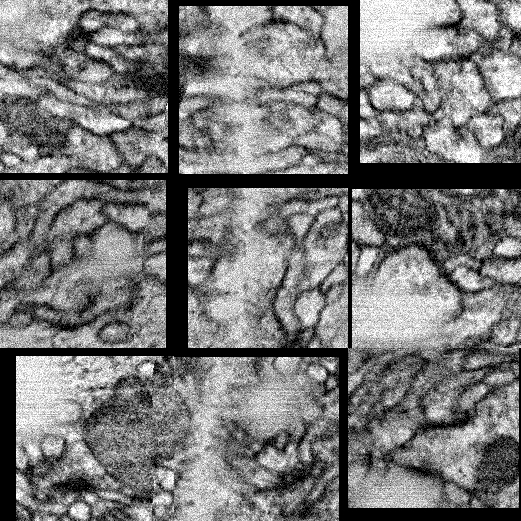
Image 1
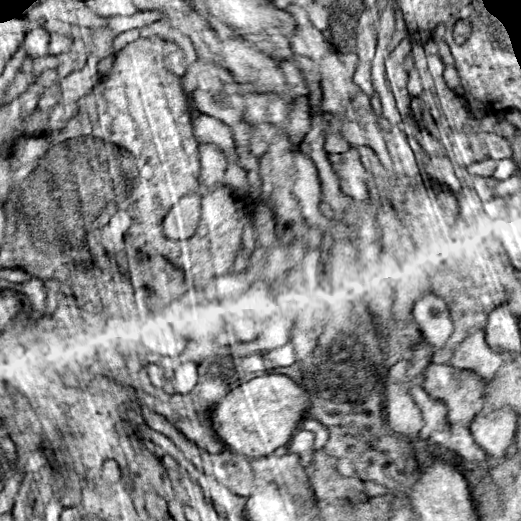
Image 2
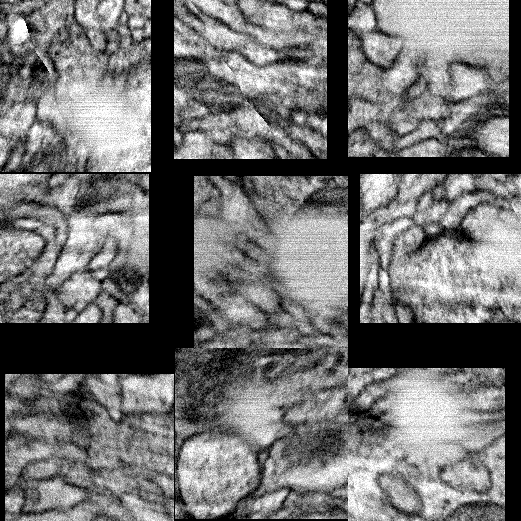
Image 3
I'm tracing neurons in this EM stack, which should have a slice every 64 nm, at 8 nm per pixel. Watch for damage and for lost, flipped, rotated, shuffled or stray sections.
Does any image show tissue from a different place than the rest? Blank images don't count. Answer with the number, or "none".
none

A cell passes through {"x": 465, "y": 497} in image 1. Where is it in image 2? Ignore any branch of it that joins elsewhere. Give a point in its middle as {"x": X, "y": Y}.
{"x": 68, "y": 518}

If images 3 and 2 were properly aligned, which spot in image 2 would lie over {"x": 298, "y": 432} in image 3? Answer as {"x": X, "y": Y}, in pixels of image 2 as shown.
{"x": 307, "y": 469}

